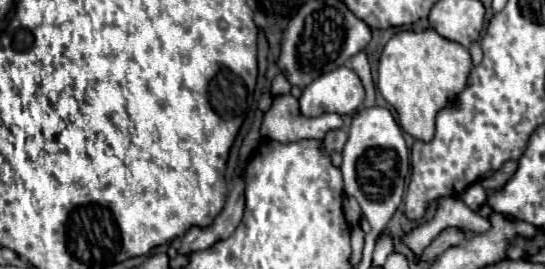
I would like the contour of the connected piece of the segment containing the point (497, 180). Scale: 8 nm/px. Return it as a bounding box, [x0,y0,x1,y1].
[482,161,518,191]

